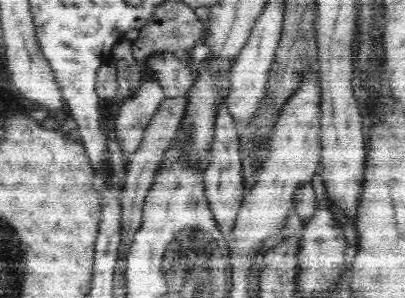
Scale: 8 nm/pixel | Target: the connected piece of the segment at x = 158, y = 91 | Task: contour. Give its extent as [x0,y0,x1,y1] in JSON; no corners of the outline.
[114,76,167,163]

